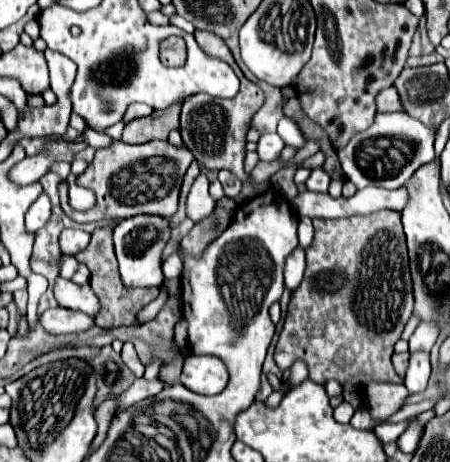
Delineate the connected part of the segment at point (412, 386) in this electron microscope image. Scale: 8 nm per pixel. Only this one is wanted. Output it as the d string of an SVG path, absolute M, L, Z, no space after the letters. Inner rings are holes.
M416 351L410 353L410 367L406 373L406 387L412 395L422 393L426 389L426 383L430 379L430 353L426 351Z

